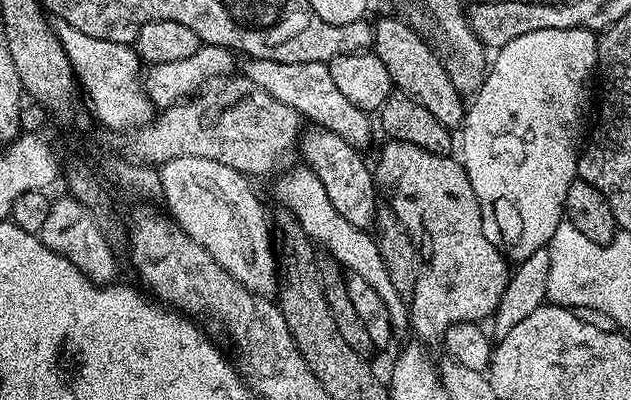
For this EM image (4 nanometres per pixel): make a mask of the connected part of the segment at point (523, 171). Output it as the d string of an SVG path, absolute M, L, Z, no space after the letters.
M570 28L569 30L533 30L533 34L524 34L523 37L517 38L514 42L509 42L509 46L498 49L494 53L493 59L490 61L487 69L487 77L485 82L479 88L479 91L474 93L473 99L475 100L466 105L463 114L463 123L461 125L461 133L463 132L463 156L461 155L461 163L465 174L469 174L469 186L473 186L473 194L477 198L479 203L479 219L483 225L483 233L485 238L489 238L489 242L493 244L495 248L498 248L508 261L518 262L529 258L529 254L533 254L537 250L546 248L547 243L553 238L553 234L557 230L557 226L564 219L565 213L563 211L563 203L565 202L565 194L569 194L569 186L577 179L577 169L579 167L579 151L581 148L581 139L579 140L579 131L583 128L583 115L586 114L587 108L583 104L587 104L591 100L591 80L593 84L593 77L597 72L597 36L596 33L585 30L584 28Z

